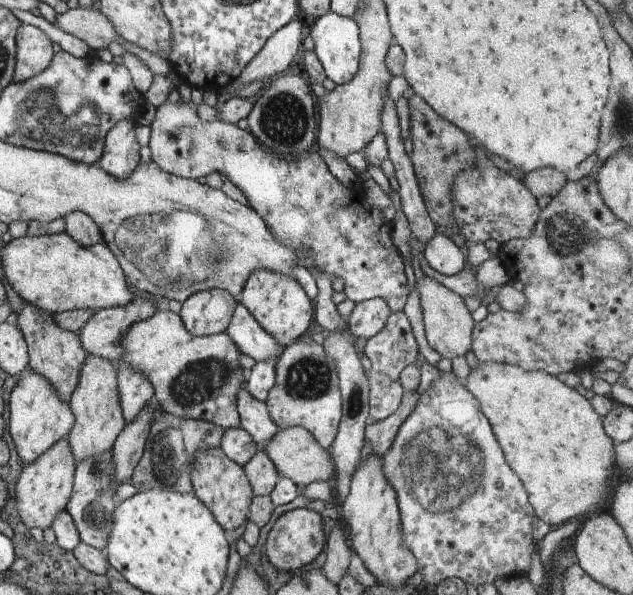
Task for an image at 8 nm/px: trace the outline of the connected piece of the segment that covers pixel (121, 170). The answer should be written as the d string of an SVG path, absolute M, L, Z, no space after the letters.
M121 120L108 131L103 154L97 164L119 179L127 178L139 166L139 143L137 143L131 121Z

